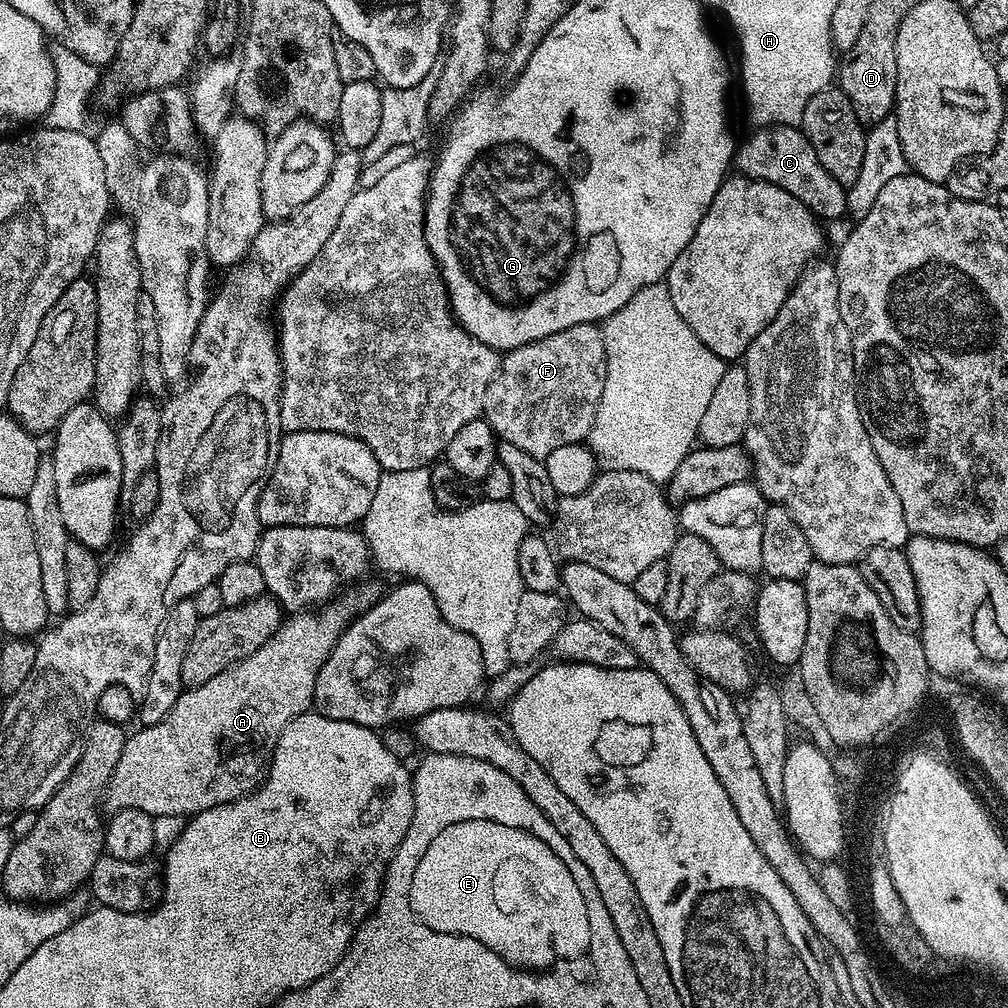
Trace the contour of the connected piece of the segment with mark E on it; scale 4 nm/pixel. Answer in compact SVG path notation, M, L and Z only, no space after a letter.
M472 821L464 825L453 825L444 828L432 844L424 844L424 856L416 856L416 872L408 872L408 918L422 918L430 926L444 933L457 933L462 938L471 935L479 936L484 943L496 948L496 952L504 952L508 960L520 960L520 964L548 964L552 956L572 956L576 948L584 948L588 944L588 924L584 924L584 904L580 904L580 892L576 892L576 884L572 884L572 876L564 872L564 864L544 848L544 844L536 844L532 836L524 836L524 832L512 832L512 828L496 828L496 824L474 824Z

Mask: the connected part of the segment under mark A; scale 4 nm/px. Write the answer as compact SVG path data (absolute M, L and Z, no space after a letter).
M357 583L339 598L315 610L289 615L257 652L222 670L222 674L214 674L210 682L181 692L178 702L174 702L174 710L162 722L137 727L137 732L124 741L118 766L104 789L103 807L108 807L109 813L133 808L153 818L191 818L216 804L230 804L255 792L268 775L282 730L286 730L293 718L313 707L316 679L338 638L351 621L380 599L382 588L368 583Z

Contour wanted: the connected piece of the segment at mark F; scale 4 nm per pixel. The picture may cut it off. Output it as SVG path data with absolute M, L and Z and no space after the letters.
M596 324L570 326L566 330L558 330L558 334L550 334L550 338L542 338L538 342L518 346L513 352L503 353L500 369L490 386L486 386L482 416L500 440L510 442L518 446L518 450L526 450L526 454L544 460L553 450L558 450L558 446L587 441L598 402L602 398L605 378L603 331Z

